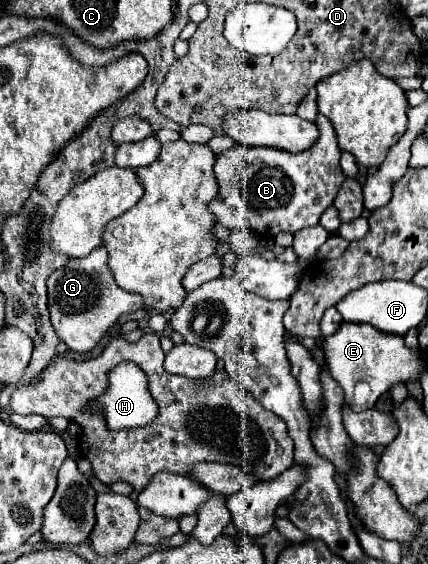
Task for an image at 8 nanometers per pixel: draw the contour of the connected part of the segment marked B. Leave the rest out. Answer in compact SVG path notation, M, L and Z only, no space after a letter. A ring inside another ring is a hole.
M317 115L315 125L321 137L303 153L287 153L271 147L235 145L233 149L217 155L213 173L219 185L215 199L209 203L209 211L215 223L235 229L251 229L263 237L275 237L277 233L295 233L303 227L319 223L323 211L333 203L345 175L339 167L341 149L333 135L333 127L327 117Z

